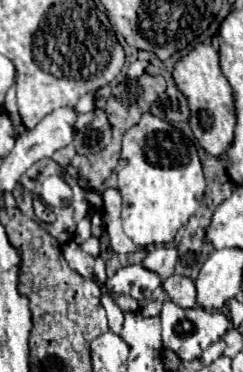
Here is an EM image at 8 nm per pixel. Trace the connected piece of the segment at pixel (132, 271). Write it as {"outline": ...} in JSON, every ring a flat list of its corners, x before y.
{"outline":[[128,265,116,271,116,275,106,281,106,287,114,297,120,293,128,293,134,299,142,301,148,299,160,283,162,279,156,273,144,269,142,265]]}

